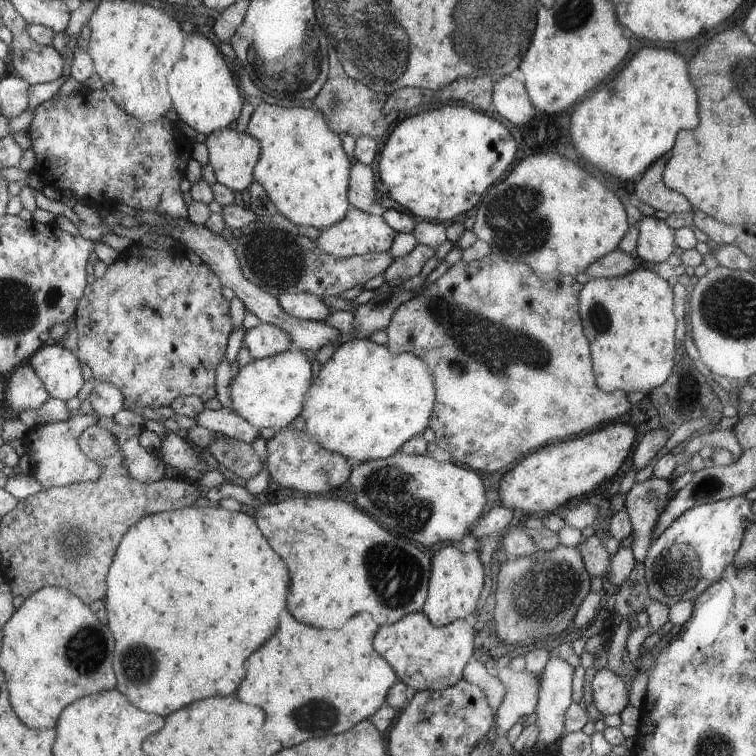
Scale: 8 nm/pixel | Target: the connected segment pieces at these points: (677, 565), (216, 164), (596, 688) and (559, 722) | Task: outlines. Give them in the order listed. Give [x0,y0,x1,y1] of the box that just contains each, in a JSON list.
[[642,495,755,607],[205,128,261,192],[592,667,629,714],[534,656,573,746]]

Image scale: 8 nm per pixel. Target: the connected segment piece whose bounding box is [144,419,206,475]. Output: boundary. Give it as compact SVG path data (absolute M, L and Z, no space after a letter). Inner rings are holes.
M146 419L144 428L152 430L161 437L161 459L178 468L182 474L199 474L206 468L206 462L199 462L198 449L187 439L167 430L164 424L151 419Z

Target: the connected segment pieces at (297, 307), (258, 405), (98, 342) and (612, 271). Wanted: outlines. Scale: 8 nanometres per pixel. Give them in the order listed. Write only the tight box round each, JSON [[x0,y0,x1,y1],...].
[[277,293,336,321],[230,348,314,433],[74,246,234,412],[585,248,638,279]]

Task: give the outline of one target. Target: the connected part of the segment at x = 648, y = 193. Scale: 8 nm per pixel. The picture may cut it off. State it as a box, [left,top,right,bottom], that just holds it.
[635,158,692,215]

